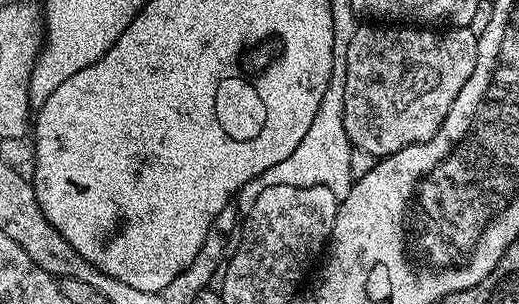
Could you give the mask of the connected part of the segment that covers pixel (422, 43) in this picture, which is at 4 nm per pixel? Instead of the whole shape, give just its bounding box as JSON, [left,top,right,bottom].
[342,23,478,159]

